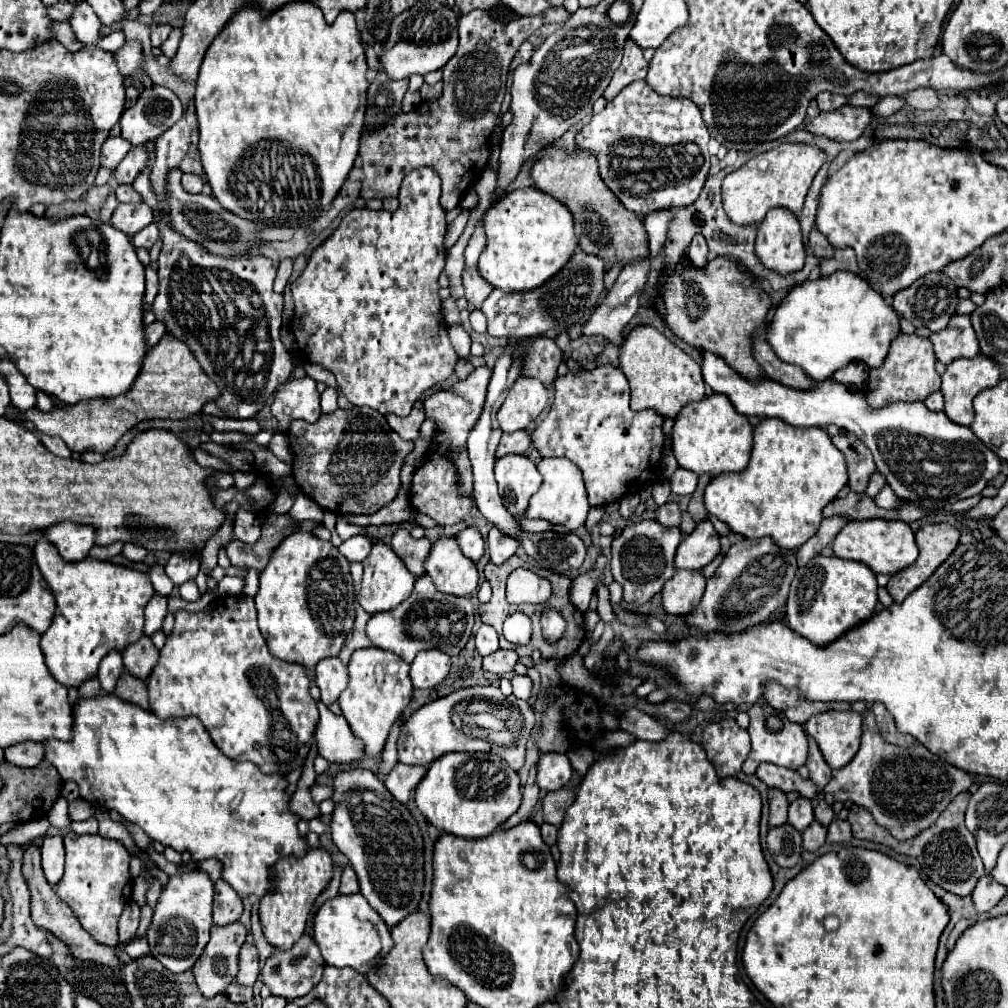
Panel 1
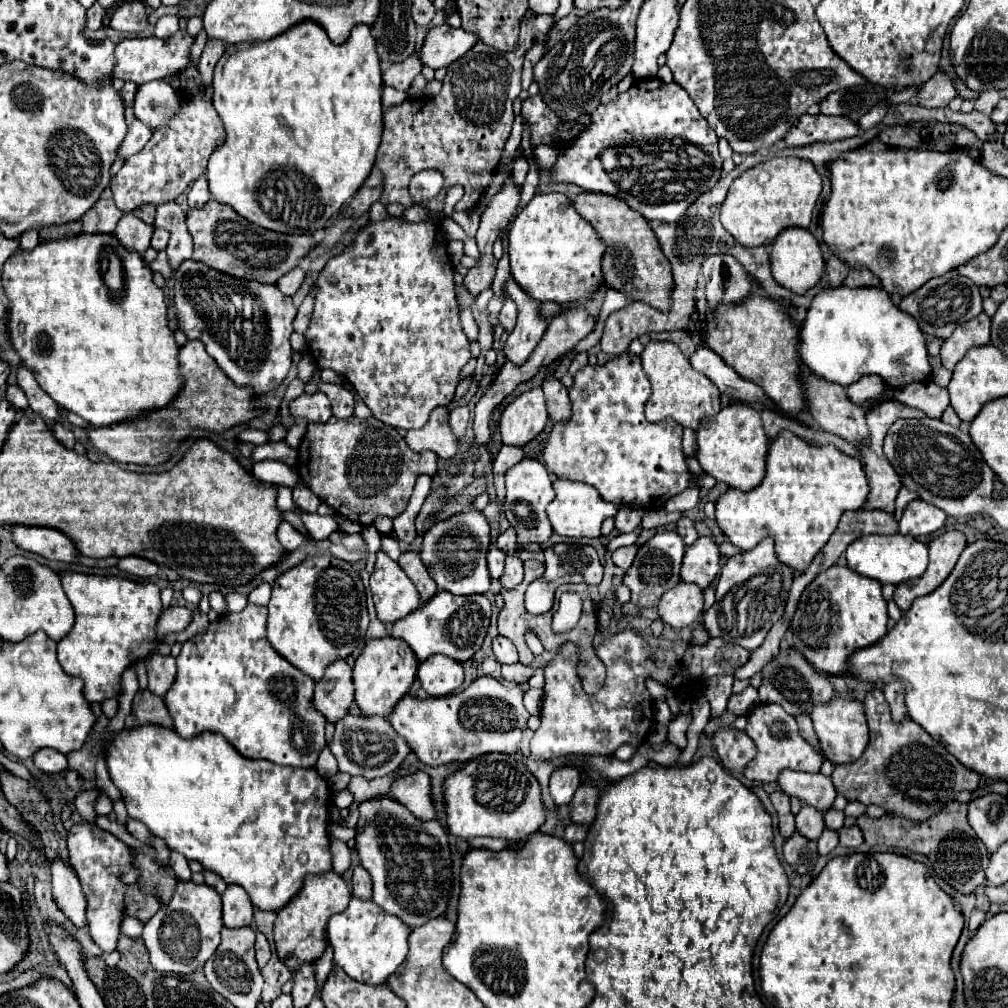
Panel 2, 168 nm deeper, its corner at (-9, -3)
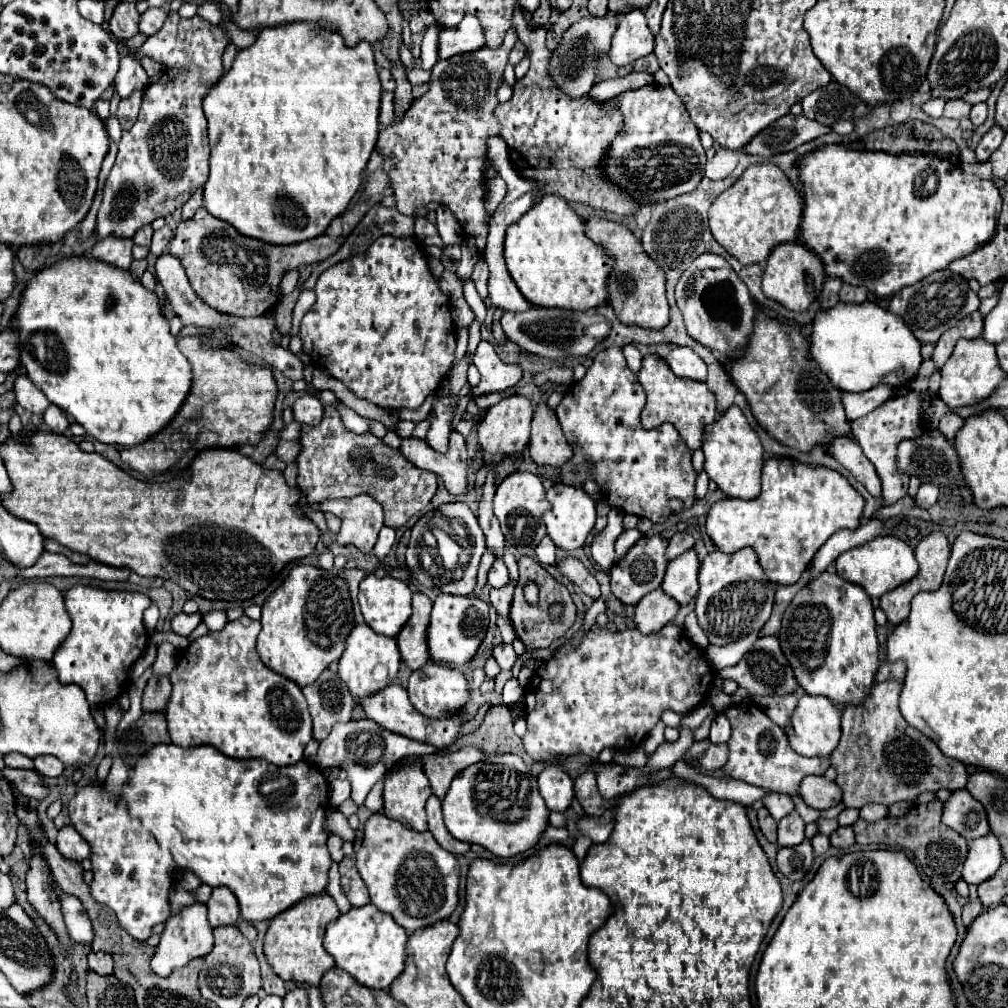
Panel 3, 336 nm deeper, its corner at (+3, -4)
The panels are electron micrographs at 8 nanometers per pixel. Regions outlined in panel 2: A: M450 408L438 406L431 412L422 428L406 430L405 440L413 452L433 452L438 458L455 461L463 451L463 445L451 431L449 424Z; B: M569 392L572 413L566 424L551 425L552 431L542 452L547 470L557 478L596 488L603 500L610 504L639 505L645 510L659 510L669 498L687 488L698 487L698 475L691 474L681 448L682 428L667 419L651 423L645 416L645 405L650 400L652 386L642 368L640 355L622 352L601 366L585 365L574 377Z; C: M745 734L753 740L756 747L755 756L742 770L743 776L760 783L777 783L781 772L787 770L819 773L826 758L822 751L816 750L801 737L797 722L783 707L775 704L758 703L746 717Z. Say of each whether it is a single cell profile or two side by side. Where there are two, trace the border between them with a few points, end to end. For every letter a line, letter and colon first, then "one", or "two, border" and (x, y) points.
A: one
B: one
C: one

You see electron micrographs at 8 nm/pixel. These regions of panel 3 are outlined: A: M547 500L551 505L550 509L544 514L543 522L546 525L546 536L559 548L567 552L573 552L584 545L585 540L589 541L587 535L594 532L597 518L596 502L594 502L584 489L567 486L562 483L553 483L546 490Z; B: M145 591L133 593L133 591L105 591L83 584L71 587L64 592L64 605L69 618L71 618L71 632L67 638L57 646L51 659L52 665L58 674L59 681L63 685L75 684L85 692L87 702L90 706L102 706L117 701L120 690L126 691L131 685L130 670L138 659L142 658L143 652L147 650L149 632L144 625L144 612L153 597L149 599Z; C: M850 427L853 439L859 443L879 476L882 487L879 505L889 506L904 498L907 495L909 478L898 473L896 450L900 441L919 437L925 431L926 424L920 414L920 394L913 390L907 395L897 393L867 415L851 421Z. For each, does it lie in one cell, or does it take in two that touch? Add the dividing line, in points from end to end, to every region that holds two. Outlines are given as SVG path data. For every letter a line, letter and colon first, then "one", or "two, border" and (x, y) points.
A: one
B: one
C: one

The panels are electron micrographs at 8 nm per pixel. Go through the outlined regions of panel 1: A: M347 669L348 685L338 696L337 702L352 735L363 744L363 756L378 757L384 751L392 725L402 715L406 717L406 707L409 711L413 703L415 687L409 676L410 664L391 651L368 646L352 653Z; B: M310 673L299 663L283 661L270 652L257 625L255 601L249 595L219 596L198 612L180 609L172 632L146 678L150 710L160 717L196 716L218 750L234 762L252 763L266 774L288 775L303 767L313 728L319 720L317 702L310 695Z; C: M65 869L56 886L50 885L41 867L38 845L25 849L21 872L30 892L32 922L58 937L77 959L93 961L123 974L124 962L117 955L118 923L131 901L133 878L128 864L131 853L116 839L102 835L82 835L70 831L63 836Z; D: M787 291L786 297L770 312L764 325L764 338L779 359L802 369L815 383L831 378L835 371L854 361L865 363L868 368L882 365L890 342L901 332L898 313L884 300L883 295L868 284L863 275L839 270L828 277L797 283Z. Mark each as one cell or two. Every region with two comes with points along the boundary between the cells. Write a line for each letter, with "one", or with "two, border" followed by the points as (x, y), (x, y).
A: one
B: one
C: two, border (54, 887), (55, 894), (67, 906), (79, 924), (95, 940), (114, 948)
D: one

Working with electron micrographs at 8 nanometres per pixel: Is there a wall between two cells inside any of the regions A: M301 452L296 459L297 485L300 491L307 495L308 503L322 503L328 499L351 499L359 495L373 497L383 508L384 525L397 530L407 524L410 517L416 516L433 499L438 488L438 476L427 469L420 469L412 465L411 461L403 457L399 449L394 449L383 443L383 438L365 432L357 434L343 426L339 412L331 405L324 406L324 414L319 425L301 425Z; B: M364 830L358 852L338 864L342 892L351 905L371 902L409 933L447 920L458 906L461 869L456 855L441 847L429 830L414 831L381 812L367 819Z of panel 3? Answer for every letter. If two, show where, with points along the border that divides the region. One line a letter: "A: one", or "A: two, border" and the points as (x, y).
A: one
B: two, border (356, 854), (356, 869), (367, 889), (370, 901)

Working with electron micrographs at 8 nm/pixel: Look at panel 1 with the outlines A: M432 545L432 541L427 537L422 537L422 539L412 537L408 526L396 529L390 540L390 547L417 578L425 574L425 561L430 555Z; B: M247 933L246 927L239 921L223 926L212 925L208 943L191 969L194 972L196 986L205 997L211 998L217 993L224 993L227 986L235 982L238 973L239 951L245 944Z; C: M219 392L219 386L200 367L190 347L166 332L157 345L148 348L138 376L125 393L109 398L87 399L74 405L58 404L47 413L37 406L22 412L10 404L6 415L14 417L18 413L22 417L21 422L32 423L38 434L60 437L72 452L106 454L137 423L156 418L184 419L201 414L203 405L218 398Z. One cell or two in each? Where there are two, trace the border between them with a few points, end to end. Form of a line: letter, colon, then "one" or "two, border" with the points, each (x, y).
A: one
B: one
C: one

